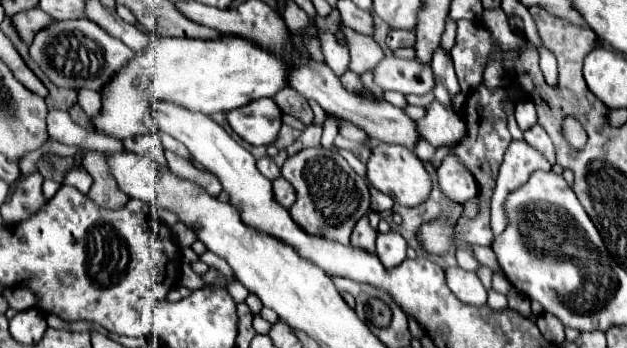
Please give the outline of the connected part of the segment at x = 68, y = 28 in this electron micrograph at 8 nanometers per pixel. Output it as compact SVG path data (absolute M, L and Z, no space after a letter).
M77 19L77 21L55 21L53 25L43 27L29 45L29 55L49 77L49 81L55 83L57 87L65 89L89 87L101 93L105 83L109 83L109 77L113 79L113 75L121 71L121 67L125 67L125 63L129 63L129 59L133 59L135 53L125 43L111 37L91 19Z

